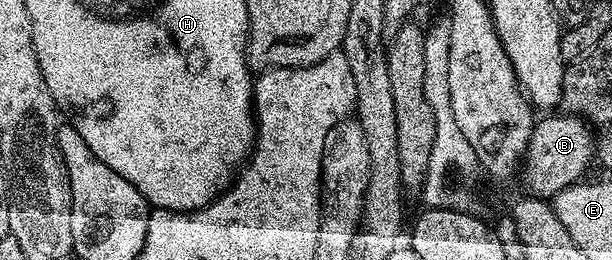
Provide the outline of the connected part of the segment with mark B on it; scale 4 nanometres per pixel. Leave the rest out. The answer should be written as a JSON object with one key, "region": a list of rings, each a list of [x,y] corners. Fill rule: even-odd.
{"region":[[[545,115],[545,117],[536,122],[533,126],[533,134],[529,140],[529,146],[523,158],[523,174],[525,173],[525,185],[530,194],[536,195],[542,199],[552,199],[559,191],[567,187],[578,184],[581,177],[589,169],[589,164],[595,161],[595,134],[588,124],[582,118],[572,115]]]}

